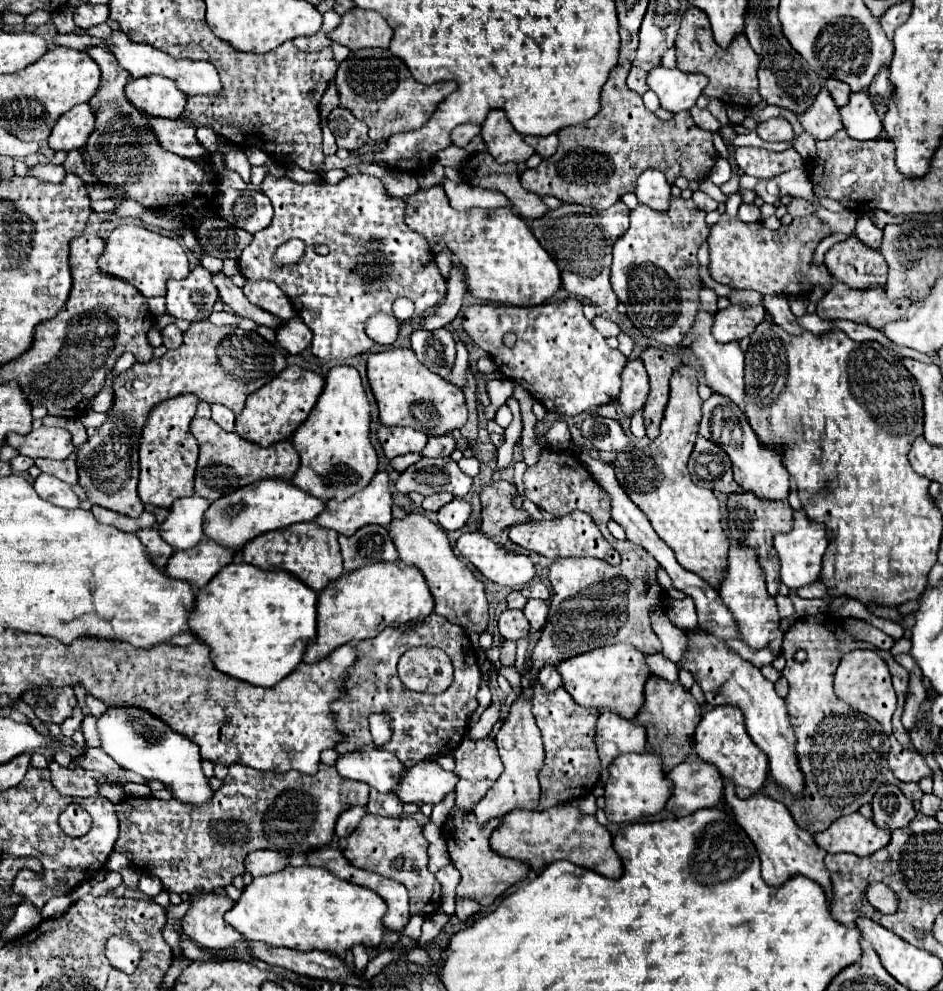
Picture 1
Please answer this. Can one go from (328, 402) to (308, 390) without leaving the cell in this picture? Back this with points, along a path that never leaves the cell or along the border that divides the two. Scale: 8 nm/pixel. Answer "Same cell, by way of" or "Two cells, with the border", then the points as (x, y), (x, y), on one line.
Two cells, with the border (290, 440), (294, 432), (306, 421), (312, 408), (316, 405), (325, 386), (325, 377)

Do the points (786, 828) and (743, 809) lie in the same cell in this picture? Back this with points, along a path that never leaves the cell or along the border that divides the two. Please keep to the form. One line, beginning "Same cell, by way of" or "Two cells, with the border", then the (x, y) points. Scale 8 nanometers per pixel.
Same cell, by way of (777, 831)

